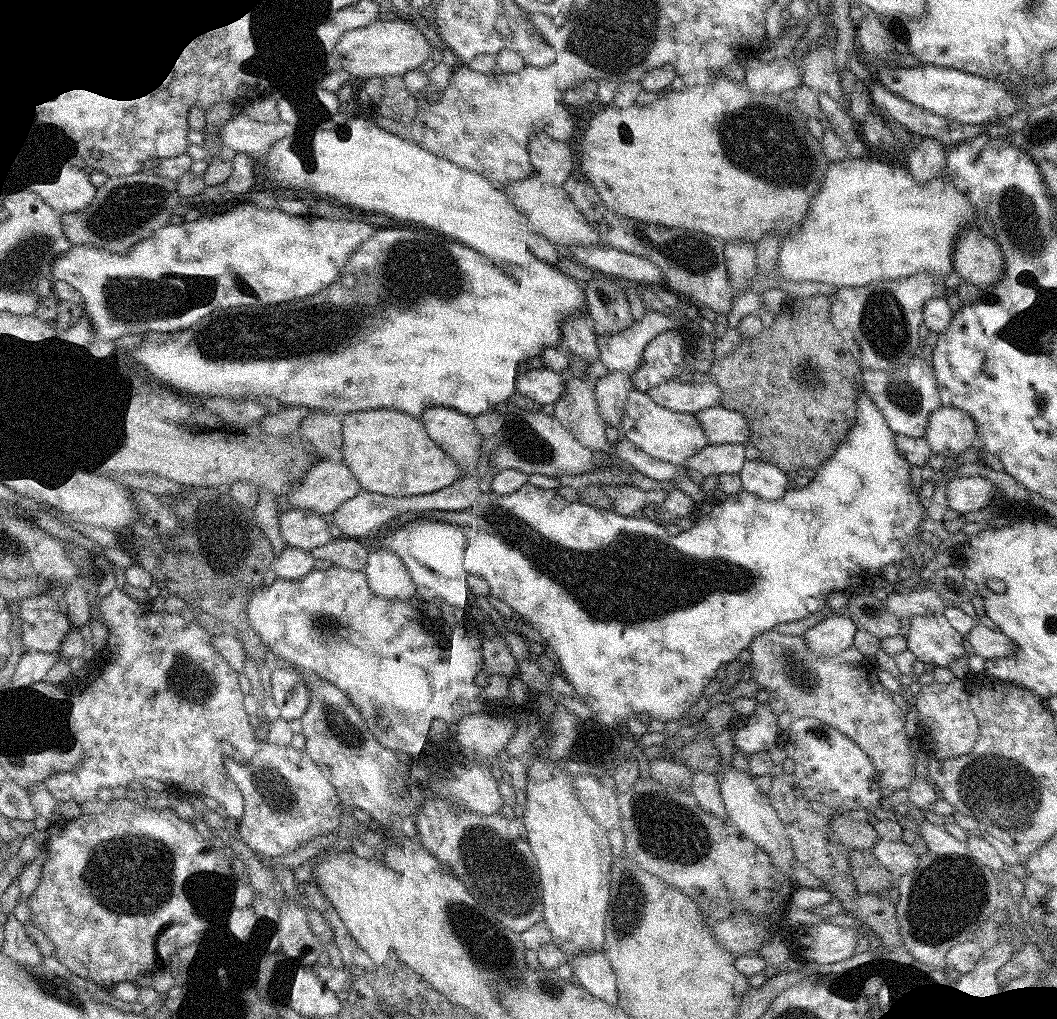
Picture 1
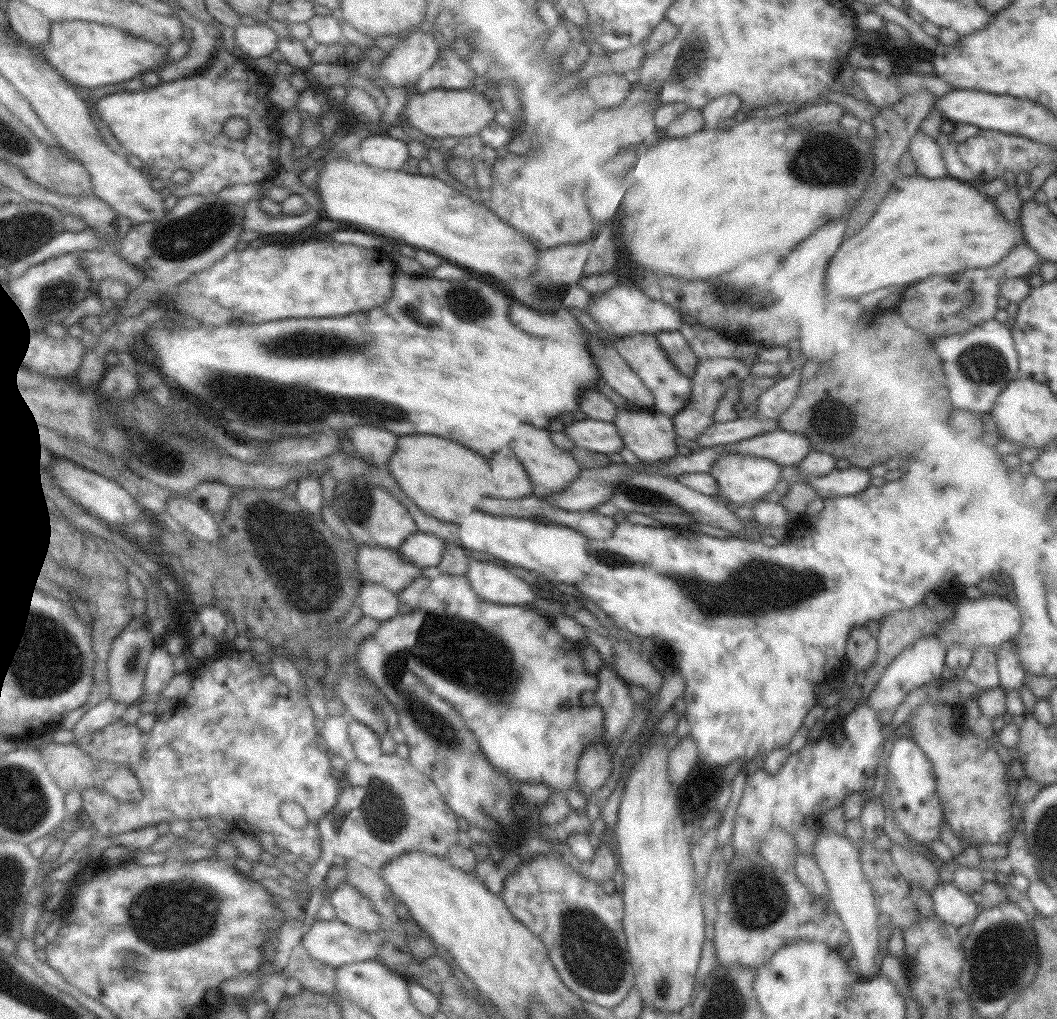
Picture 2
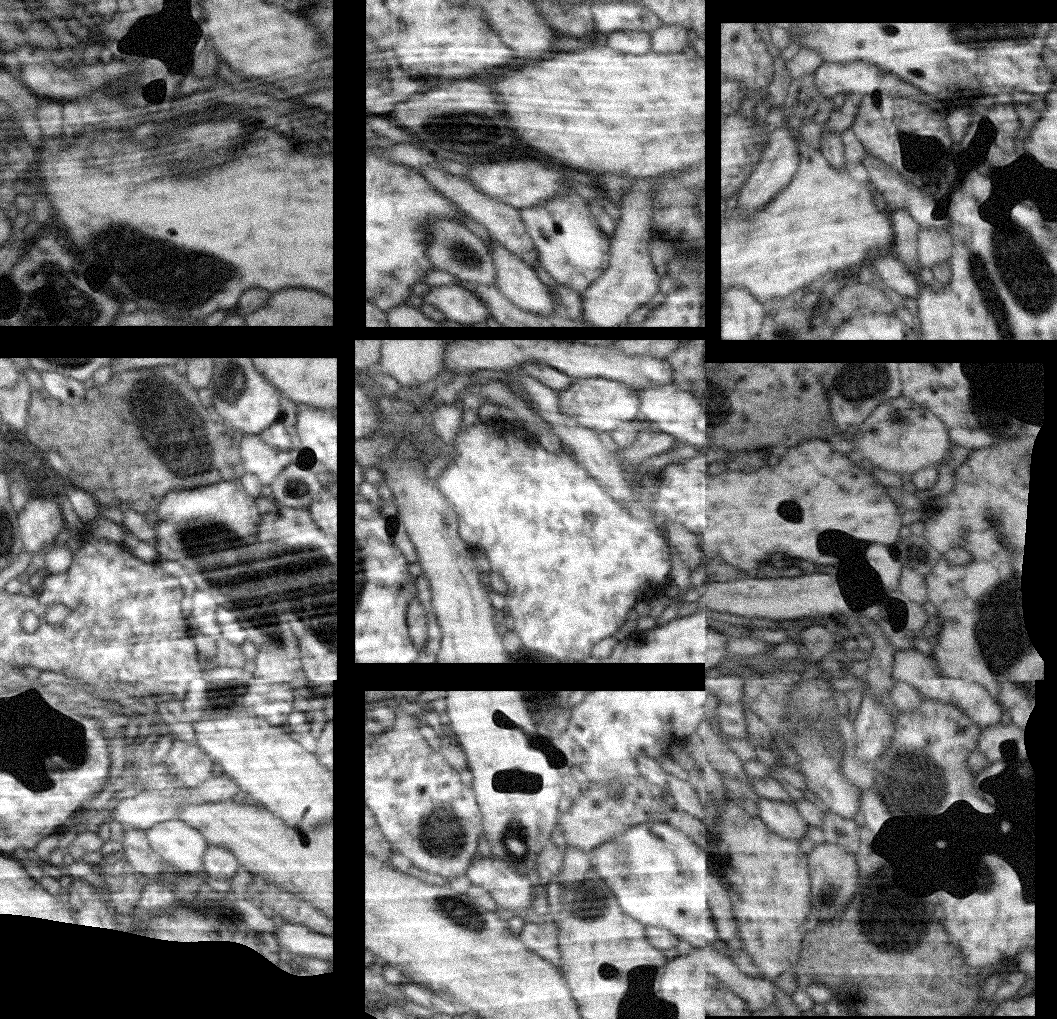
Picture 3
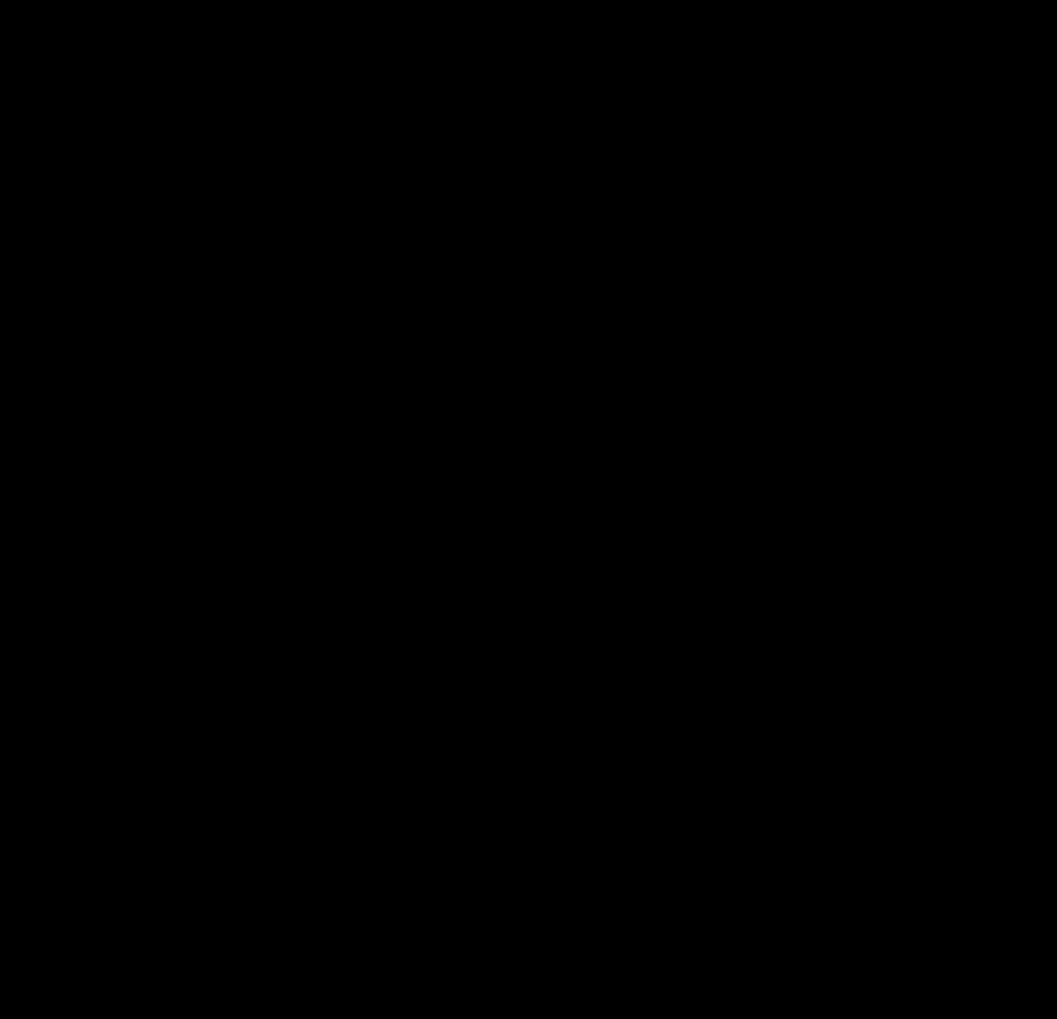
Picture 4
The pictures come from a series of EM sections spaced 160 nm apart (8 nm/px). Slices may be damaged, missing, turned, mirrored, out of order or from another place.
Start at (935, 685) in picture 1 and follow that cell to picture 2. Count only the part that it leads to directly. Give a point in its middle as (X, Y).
(1047, 757)

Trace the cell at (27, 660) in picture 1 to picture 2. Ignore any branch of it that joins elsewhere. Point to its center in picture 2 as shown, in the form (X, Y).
(96, 720)

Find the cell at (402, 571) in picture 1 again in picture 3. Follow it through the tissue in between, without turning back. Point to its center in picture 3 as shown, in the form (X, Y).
(331, 516)

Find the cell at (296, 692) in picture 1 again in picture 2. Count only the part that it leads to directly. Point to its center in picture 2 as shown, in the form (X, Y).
(370, 749)

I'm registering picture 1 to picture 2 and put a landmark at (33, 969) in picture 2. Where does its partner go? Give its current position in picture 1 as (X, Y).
(7, 937)

